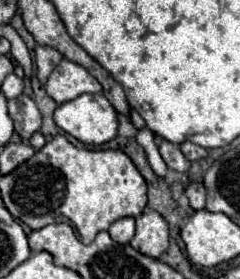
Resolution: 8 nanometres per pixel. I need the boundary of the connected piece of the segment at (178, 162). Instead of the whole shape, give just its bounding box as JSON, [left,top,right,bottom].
[160,141,190,173]

